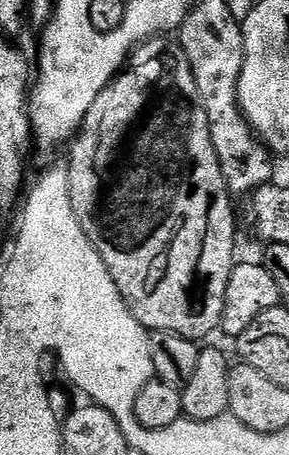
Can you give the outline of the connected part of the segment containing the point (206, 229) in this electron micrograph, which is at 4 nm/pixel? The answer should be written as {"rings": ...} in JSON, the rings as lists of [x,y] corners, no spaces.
{"rings":[[[155,39],[139,44],[130,53],[126,67],[115,76],[107,88],[100,90],[100,98],[96,98],[96,102],[92,102],[78,135],[71,143],[70,160],[66,162],[69,174],[69,201],[77,221],[80,222],[81,229],[84,230],[84,234],[88,236],[94,249],[100,254],[108,274],[112,274],[112,282],[116,282],[124,302],[130,308],[130,313],[150,332],[175,332],[189,340],[202,342],[202,339],[213,328],[215,331],[222,322],[228,278],[231,277],[231,270],[236,263],[236,257],[234,257],[236,216],[232,206],[232,193],[226,186],[226,179],[223,171],[220,170],[219,159],[216,158],[215,147],[212,146],[208,114],[204,114],[204,106],[200,102],[200,98],[186,96],[185,89],[181,88],[181,85],[177,84],[175,80],[174,72],[179,64],[179,58],[184,56],[182,45],[178,43],[177,39],[167,40],[170,40],[167,44],[158,44],[162,42],[157,42]]]}

